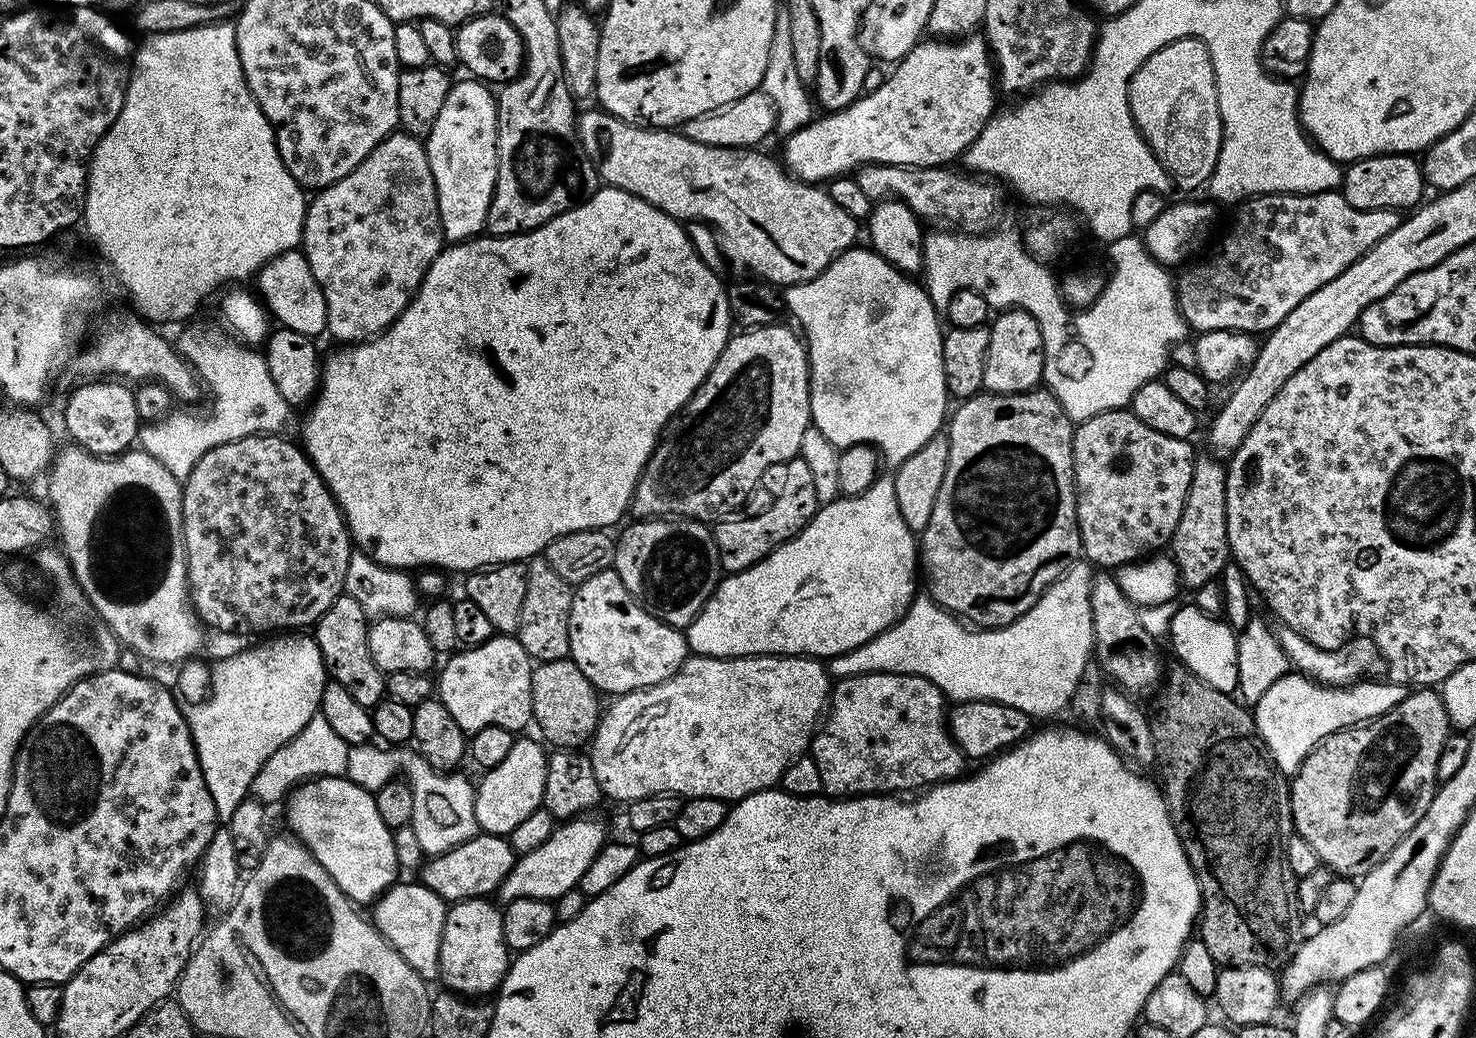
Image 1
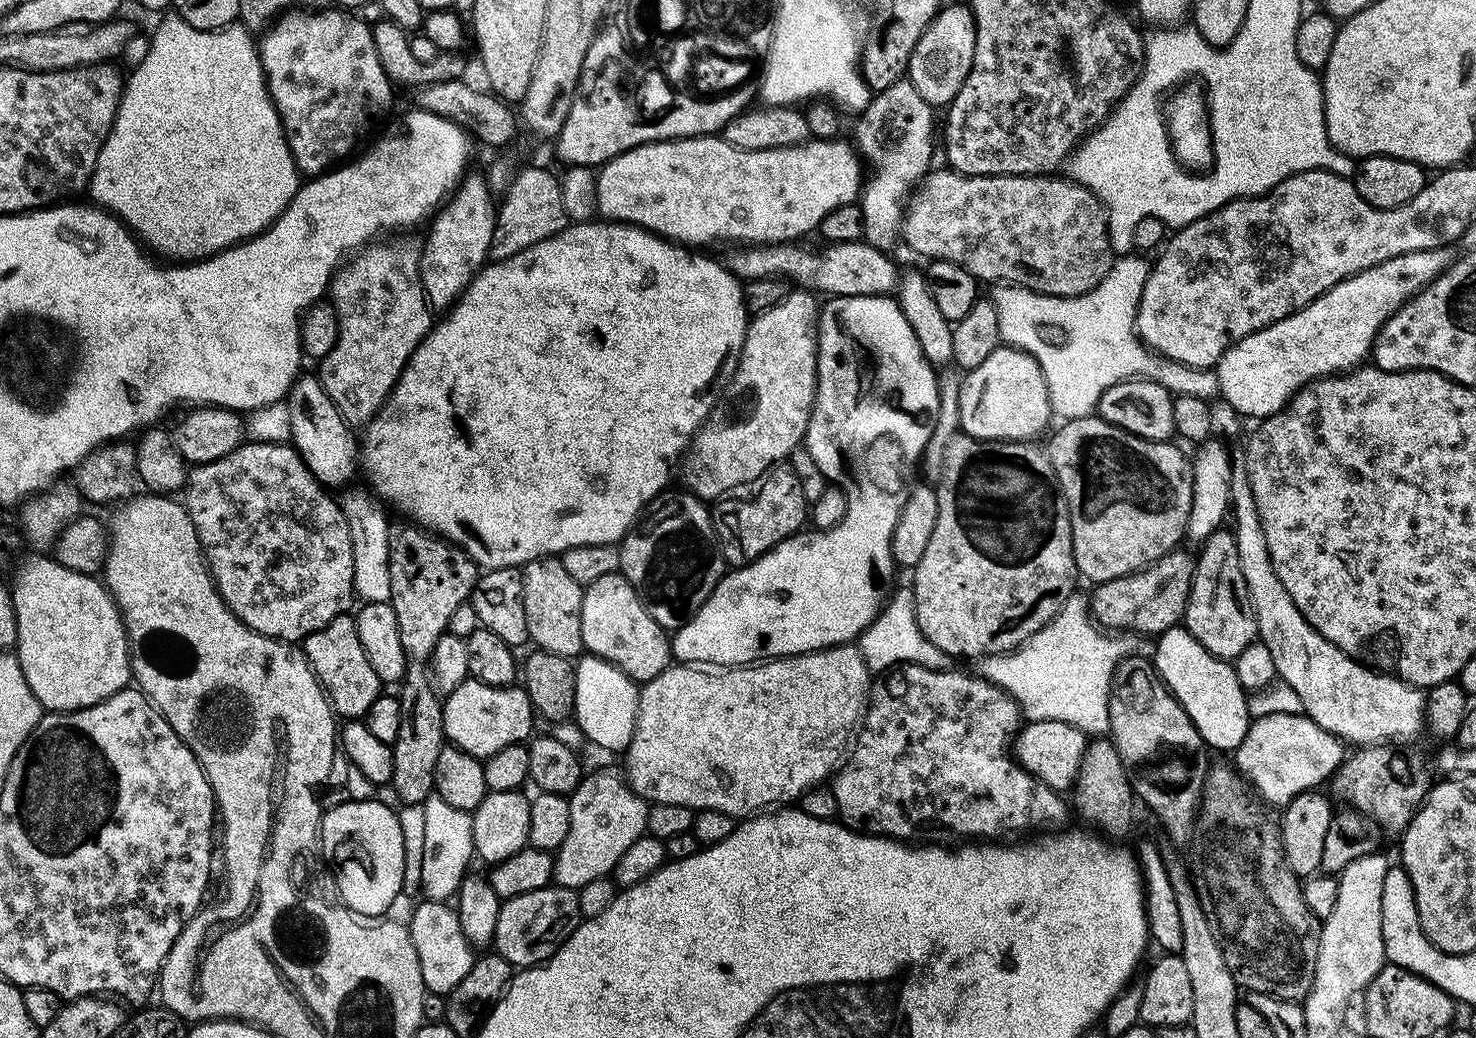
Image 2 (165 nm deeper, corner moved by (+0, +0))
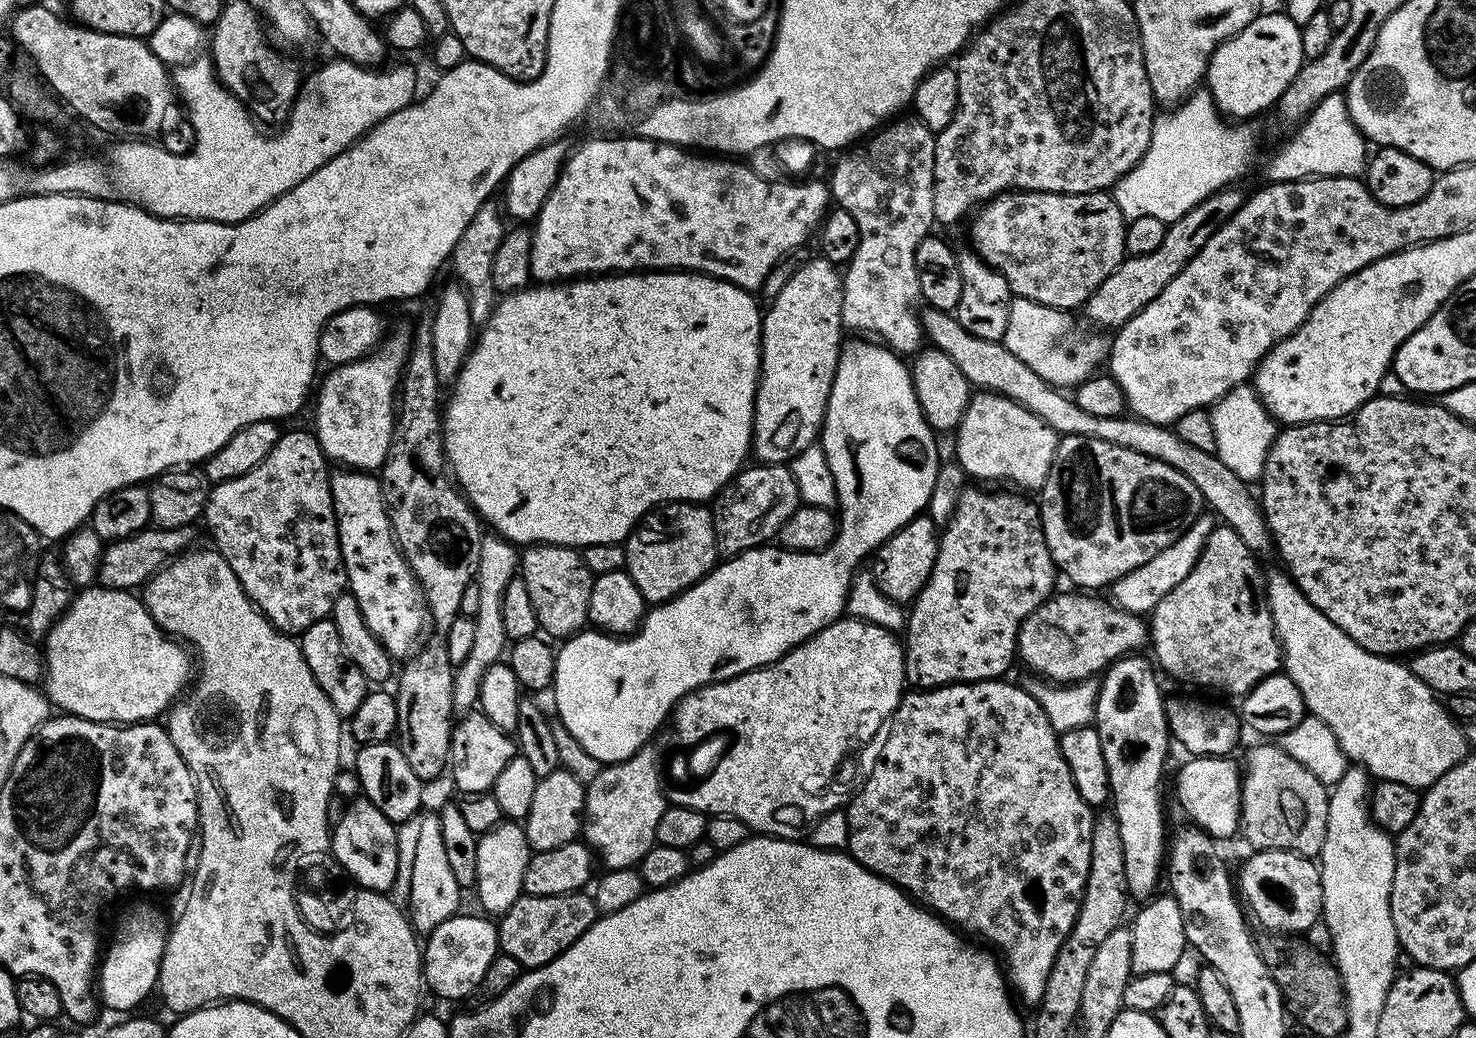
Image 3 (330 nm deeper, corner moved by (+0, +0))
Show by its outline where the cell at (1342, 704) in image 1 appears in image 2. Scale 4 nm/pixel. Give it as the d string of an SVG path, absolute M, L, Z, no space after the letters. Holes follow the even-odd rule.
M1274 713L1249 723L1246 738L1242 738L1242 742L1234 749L1234 767L1255 789L1265 805L1286 806L1296 796L1319 789L1320 783L1324 779L1327 781L1340 767L1341 757L1332 756L1332 744L1334 737L1322 730L1322 726L1314 723L1309 716Z

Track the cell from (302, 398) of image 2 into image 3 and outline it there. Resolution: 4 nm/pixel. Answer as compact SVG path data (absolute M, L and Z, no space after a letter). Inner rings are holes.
M368 470L336 471L330 476L332 501L350 595L358 602L366 626L370 626L374 638L382 642L388 655L407 657L417 647L416 635L420 632L420 623L423 620L425 623L426 612L416 579L396 547L380 481Z

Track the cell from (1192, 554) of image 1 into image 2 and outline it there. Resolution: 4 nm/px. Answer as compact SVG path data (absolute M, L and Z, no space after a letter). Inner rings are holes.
M1173 550L1165 554L1161 560L1156 560L1154 563L1149 564L1147 568L1133 572L1131 576L1123 576L1122 578L1114 578L1108 580L1105 584L1095 585L1091 590L1092 596L1090 595L1090 615L1097 625L1104 630L1112 630L1108 628L1125 628L1128 632L1145 632L1149 638L1155 638L1160 635L1161 632L1170 630L1171 628L1177 627L1184 619L1184 611L1186 610L1186 602L1188 601L1188 595L1190 594L1190 586L1192 585L1192 569L1194 567L1194 556L1193 553L1180 552L1181 550Z

